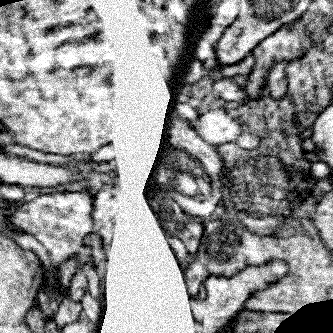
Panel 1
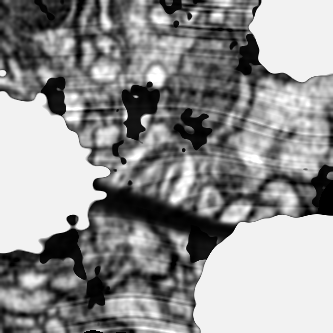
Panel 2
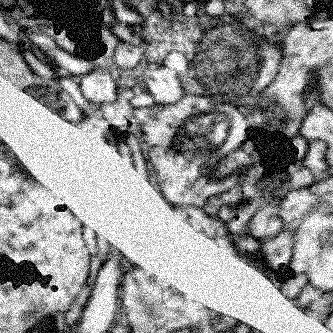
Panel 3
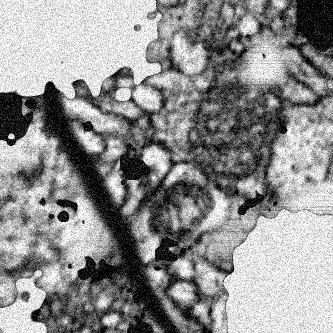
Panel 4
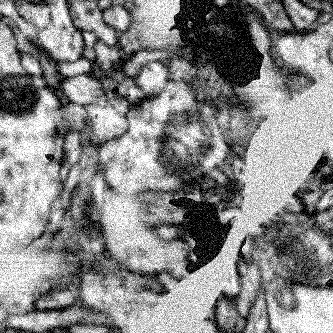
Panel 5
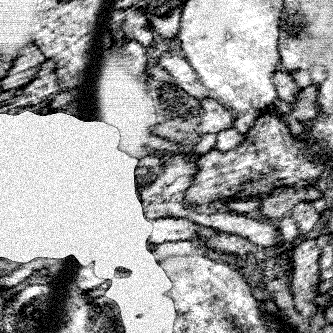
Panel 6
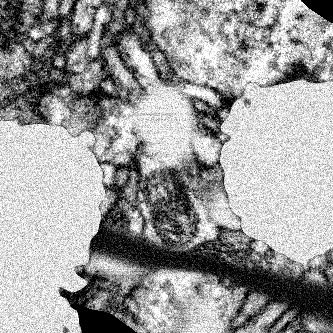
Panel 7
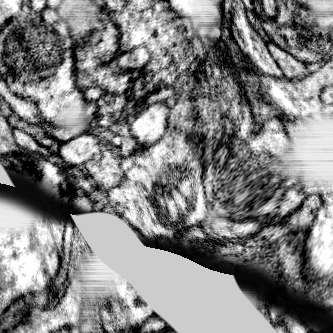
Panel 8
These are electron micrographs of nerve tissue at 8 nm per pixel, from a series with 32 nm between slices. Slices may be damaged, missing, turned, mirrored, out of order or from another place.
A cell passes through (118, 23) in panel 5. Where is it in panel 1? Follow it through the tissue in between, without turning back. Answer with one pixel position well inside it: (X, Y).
(277, 84)

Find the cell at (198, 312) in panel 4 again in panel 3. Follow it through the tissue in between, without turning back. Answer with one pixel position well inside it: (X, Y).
(276, 251)

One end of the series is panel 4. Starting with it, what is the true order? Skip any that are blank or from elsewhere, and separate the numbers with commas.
4, 6, 7, 2, 3, 1, 8, 5

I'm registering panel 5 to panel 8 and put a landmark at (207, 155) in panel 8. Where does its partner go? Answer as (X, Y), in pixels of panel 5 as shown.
(210, 105)

